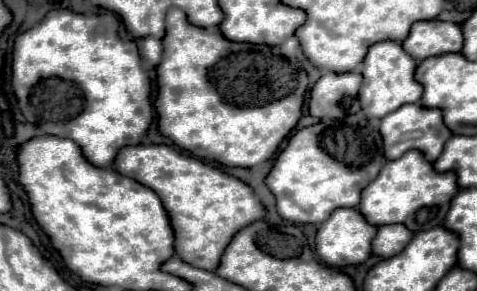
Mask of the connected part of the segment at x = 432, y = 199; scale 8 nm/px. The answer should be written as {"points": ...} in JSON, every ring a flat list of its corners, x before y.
{"points":[[408,151,400,159,388,161,380,175,362,191,360,211,376,227,404,223,410,231,418,233,442,225,442,219,446,219,446,211,450,209,450,199,454,199,458,189,456,171,438,173,422,151]]}

